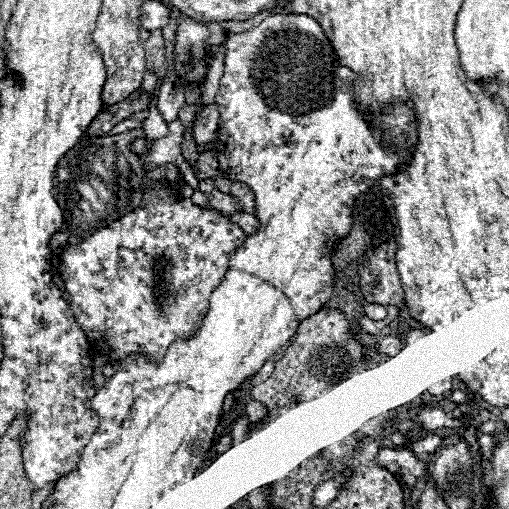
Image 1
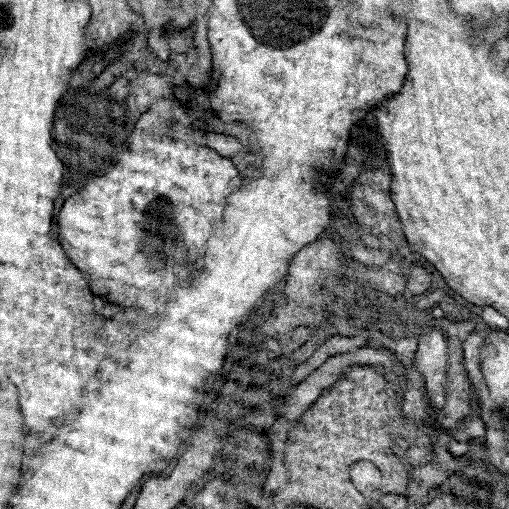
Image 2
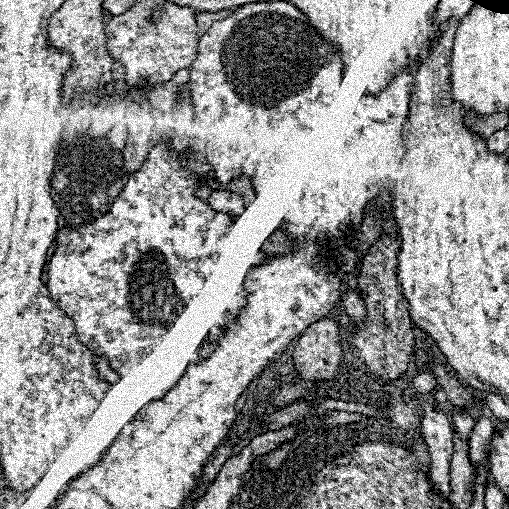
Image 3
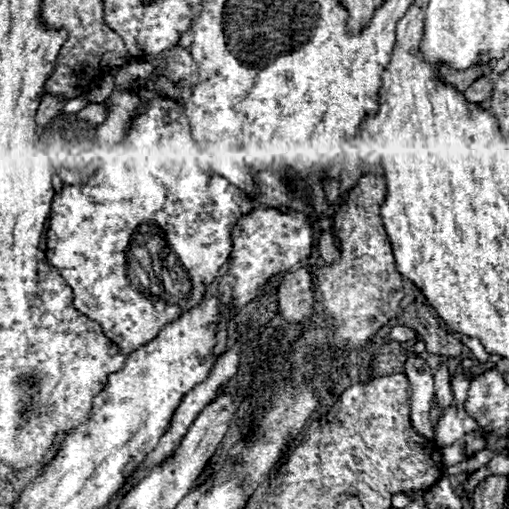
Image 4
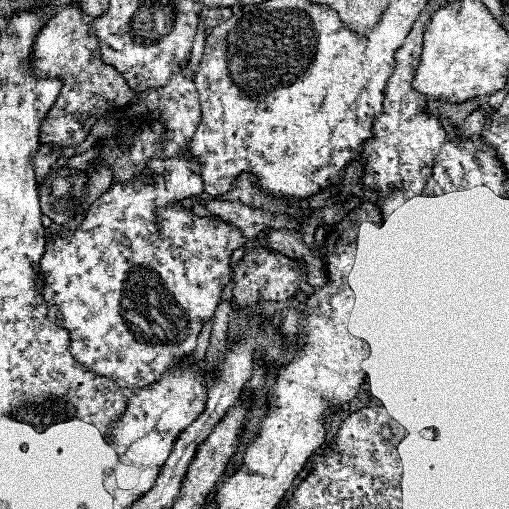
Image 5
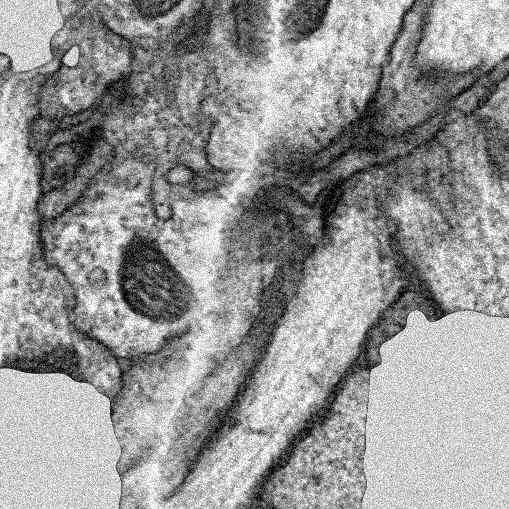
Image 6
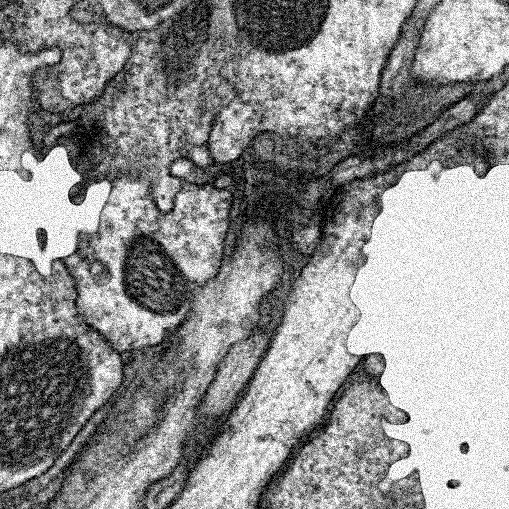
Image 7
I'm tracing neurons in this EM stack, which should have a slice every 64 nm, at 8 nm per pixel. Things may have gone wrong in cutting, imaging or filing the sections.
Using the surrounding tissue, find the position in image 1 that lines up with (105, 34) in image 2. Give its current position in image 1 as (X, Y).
(116, 95)

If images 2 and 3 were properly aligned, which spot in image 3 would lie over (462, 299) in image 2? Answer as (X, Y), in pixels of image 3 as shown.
(464, 381)

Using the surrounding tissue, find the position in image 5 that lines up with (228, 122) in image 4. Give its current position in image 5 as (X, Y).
(231, 156)

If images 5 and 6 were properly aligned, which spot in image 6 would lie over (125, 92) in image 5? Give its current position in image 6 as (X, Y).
(130, 61)

